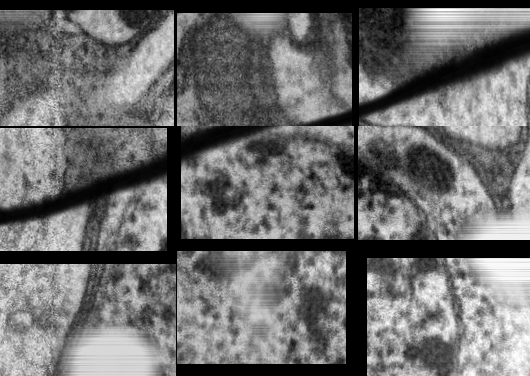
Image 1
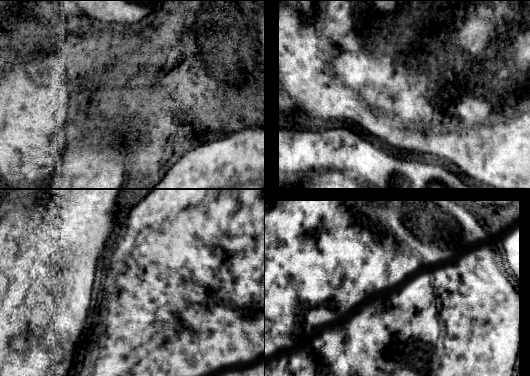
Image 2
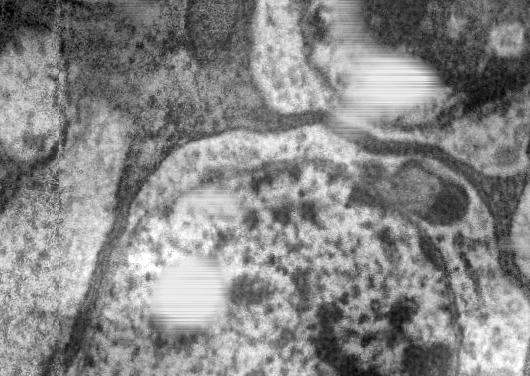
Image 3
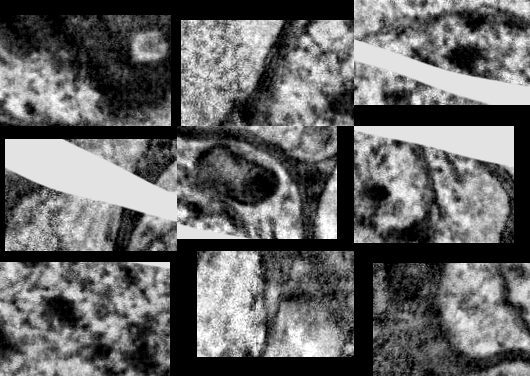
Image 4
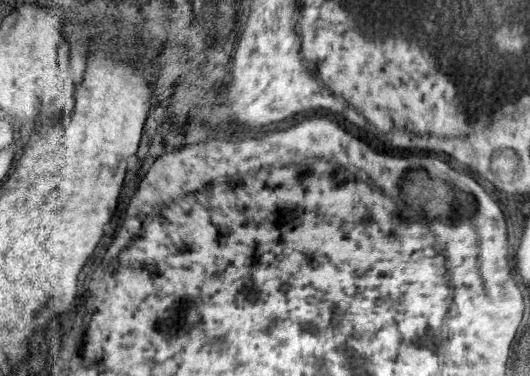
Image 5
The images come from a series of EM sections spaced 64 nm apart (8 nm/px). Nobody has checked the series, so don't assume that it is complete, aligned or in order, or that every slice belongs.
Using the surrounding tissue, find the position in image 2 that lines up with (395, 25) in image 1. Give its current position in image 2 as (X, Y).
(395, 10)

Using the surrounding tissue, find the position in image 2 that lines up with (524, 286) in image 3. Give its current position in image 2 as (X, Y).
(509, 280)

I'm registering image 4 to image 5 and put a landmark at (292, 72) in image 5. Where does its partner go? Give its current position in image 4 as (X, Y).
(490, 315)

